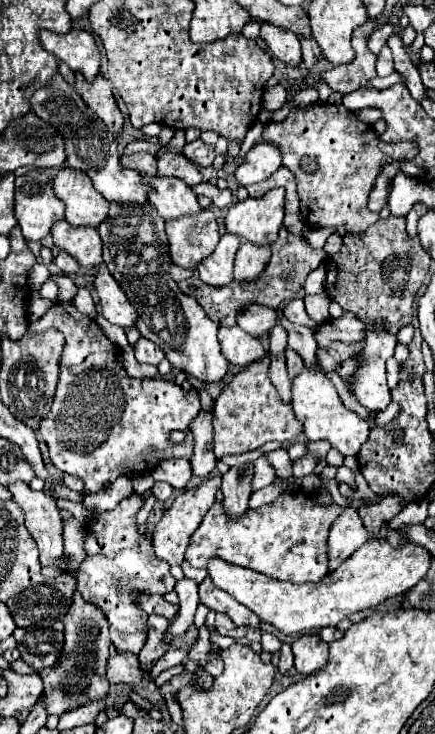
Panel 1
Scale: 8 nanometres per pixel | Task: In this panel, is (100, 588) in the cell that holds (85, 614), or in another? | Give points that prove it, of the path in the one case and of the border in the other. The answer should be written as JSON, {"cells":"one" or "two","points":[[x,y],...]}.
{"cells":"two","points":[[76,590],[85,601],[92,603],[92,606],[98,607],[103,612],[104,618],[108,621],[112,644]]}

